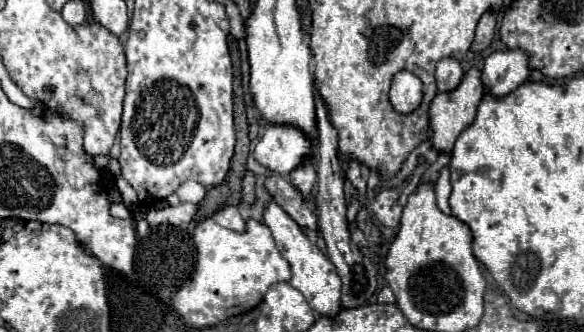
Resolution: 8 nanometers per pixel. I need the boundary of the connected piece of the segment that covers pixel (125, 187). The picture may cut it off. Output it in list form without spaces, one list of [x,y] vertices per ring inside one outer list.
[[[116,178],[116,186],[122,190],[122,198],[124,198],[124,204],[126,206],[134,206],[134,204],[138,204],[138,194],[136,194],[136,190],[124,180],[124,178]]]

